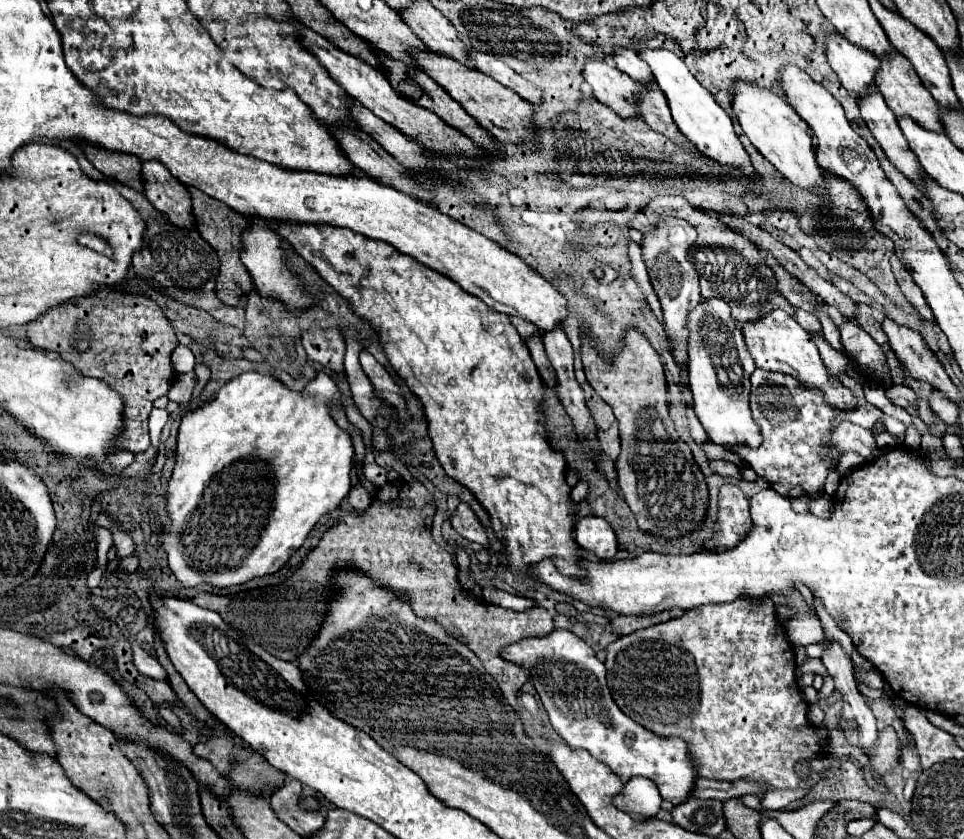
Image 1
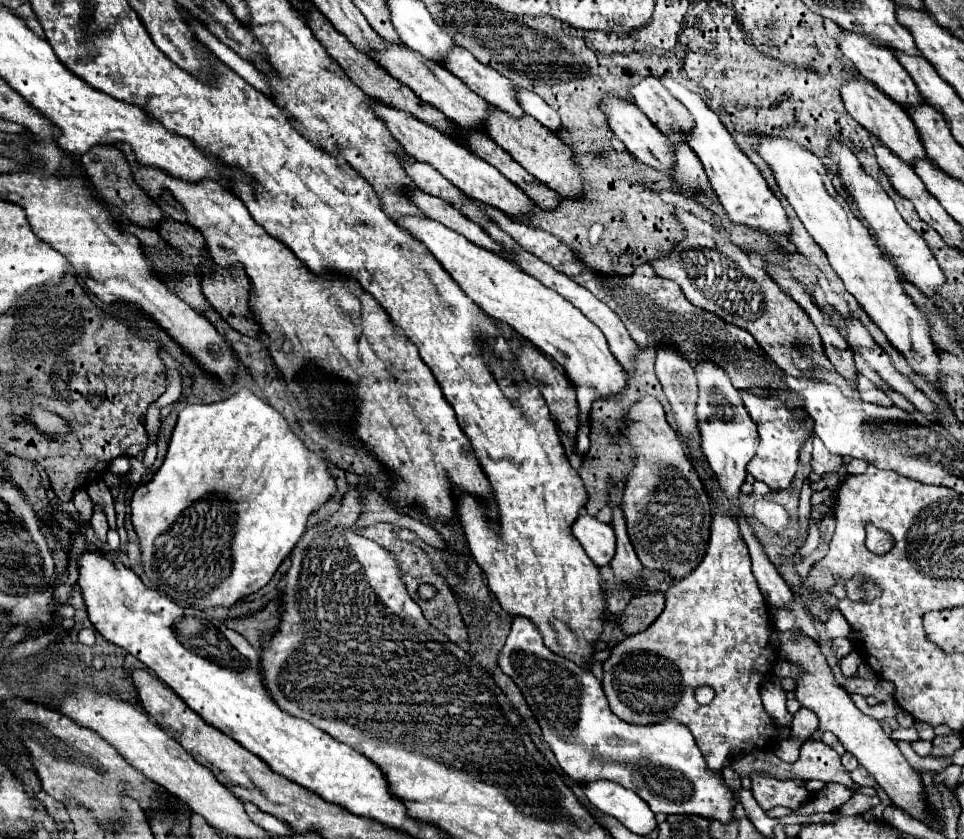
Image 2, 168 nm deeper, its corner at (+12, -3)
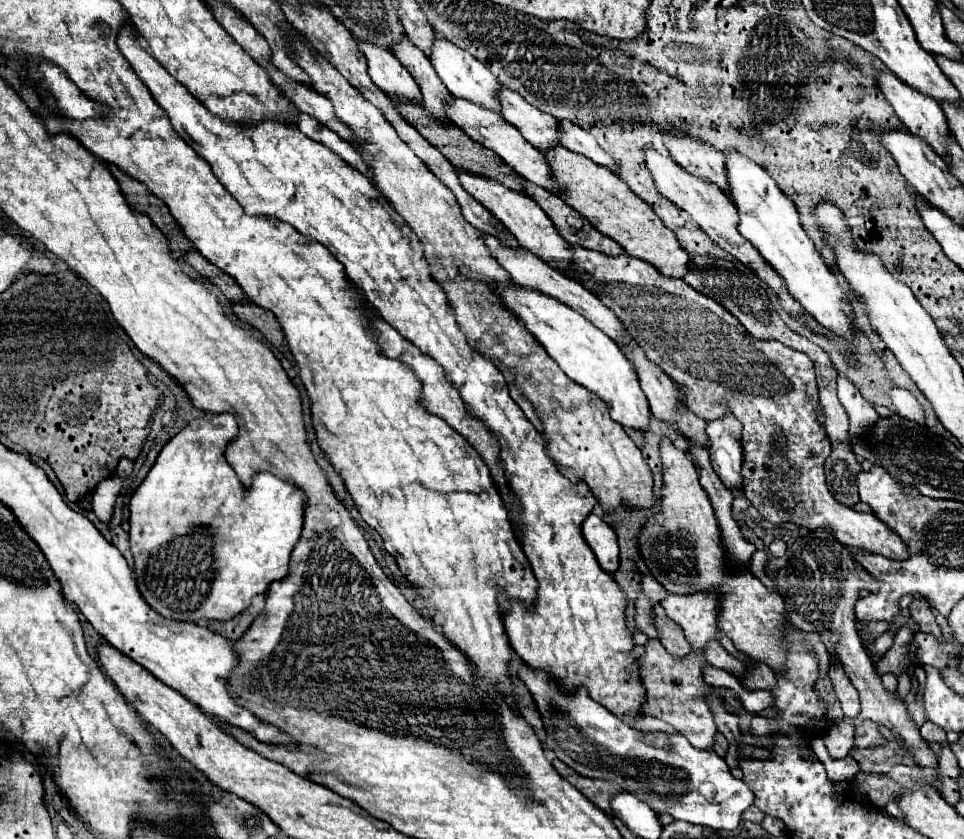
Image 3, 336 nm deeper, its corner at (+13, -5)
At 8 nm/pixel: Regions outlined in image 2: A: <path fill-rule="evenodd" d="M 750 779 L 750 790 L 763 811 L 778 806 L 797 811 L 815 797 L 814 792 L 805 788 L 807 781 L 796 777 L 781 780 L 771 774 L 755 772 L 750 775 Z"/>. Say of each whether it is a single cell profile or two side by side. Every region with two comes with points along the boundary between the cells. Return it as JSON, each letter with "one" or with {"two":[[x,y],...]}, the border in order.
{"A":"one"}

